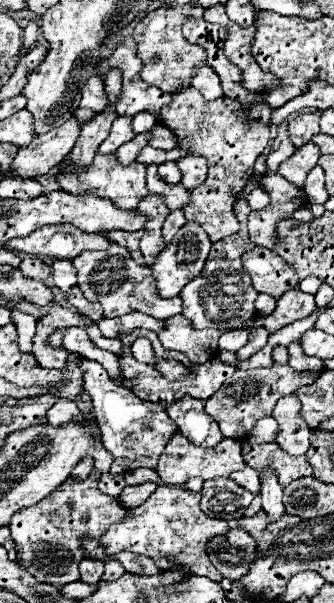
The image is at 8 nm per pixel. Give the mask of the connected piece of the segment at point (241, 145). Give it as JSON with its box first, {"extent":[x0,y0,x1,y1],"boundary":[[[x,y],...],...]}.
{"extent":[161,86,269,242],"boundary":[[[191,86],[183,88],[183,92],[175,92],[171,104],[163,108],[161,116],[163,124],[177,134],[183,150],[189,154],[201,154],[209,160],[205,184],[191,190],[191,202],[183,210],[187,220],[203,226],[211,242],[219,242],[239,232],[239,222],[233,216],[233,204],[253,176],[257,156],[263,154],[269,144],[269,126],[249,120],[243,104],[225,96],[215,102],[207,102],[203,100],[201,92],[195,92]]]}

